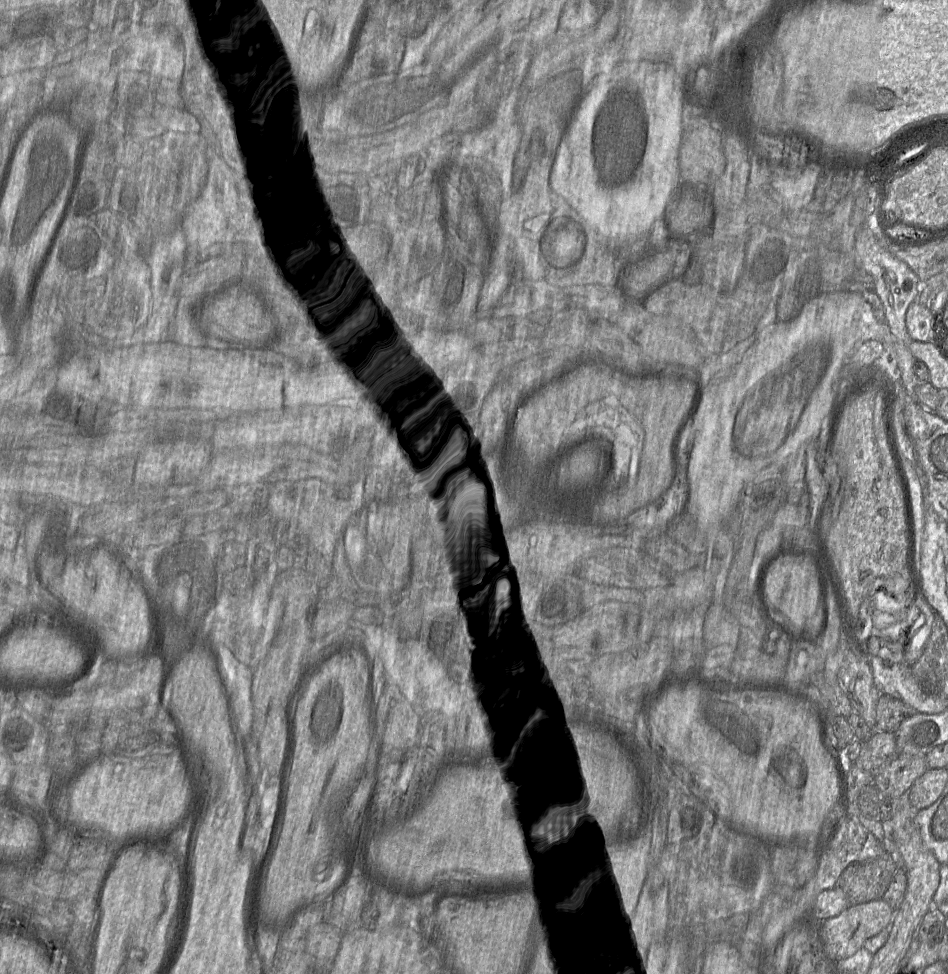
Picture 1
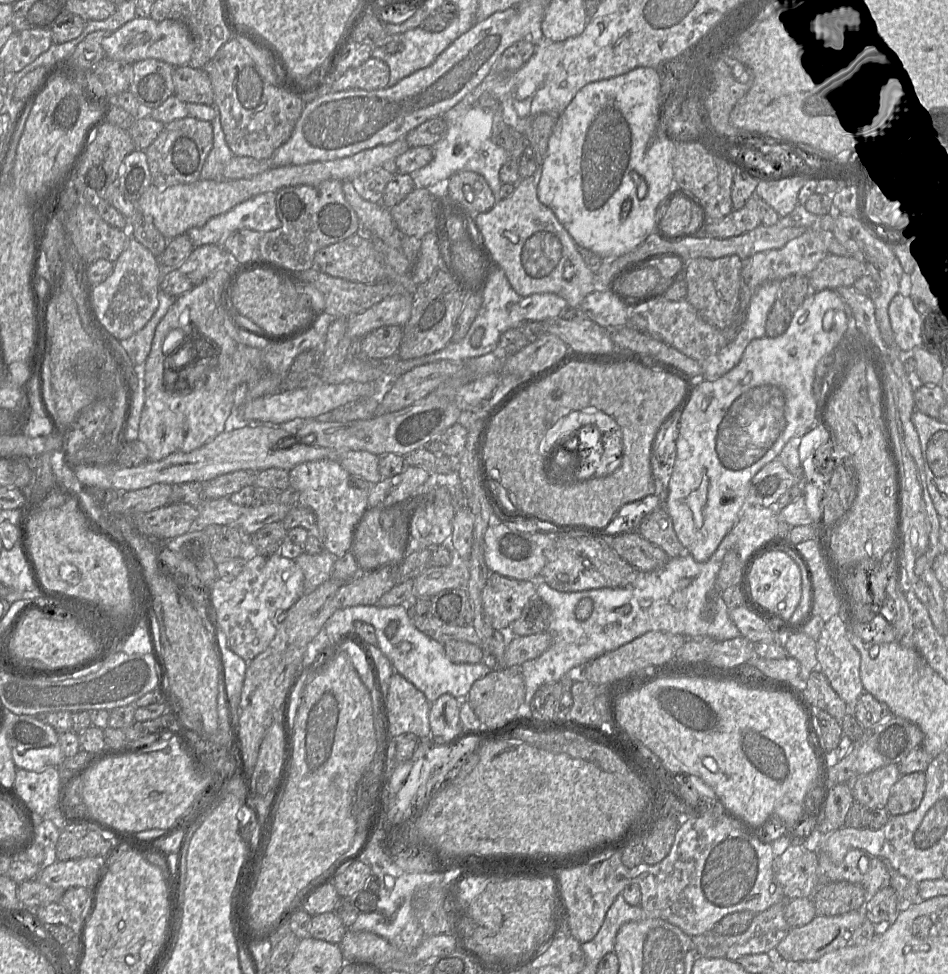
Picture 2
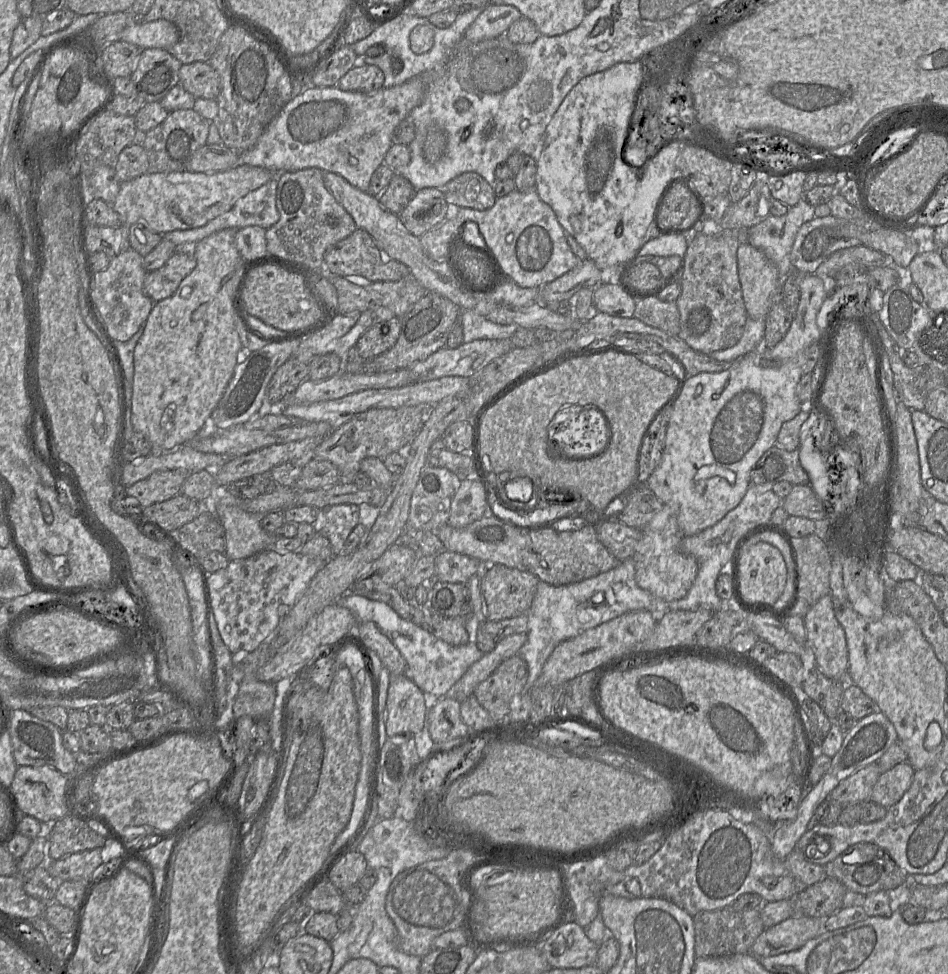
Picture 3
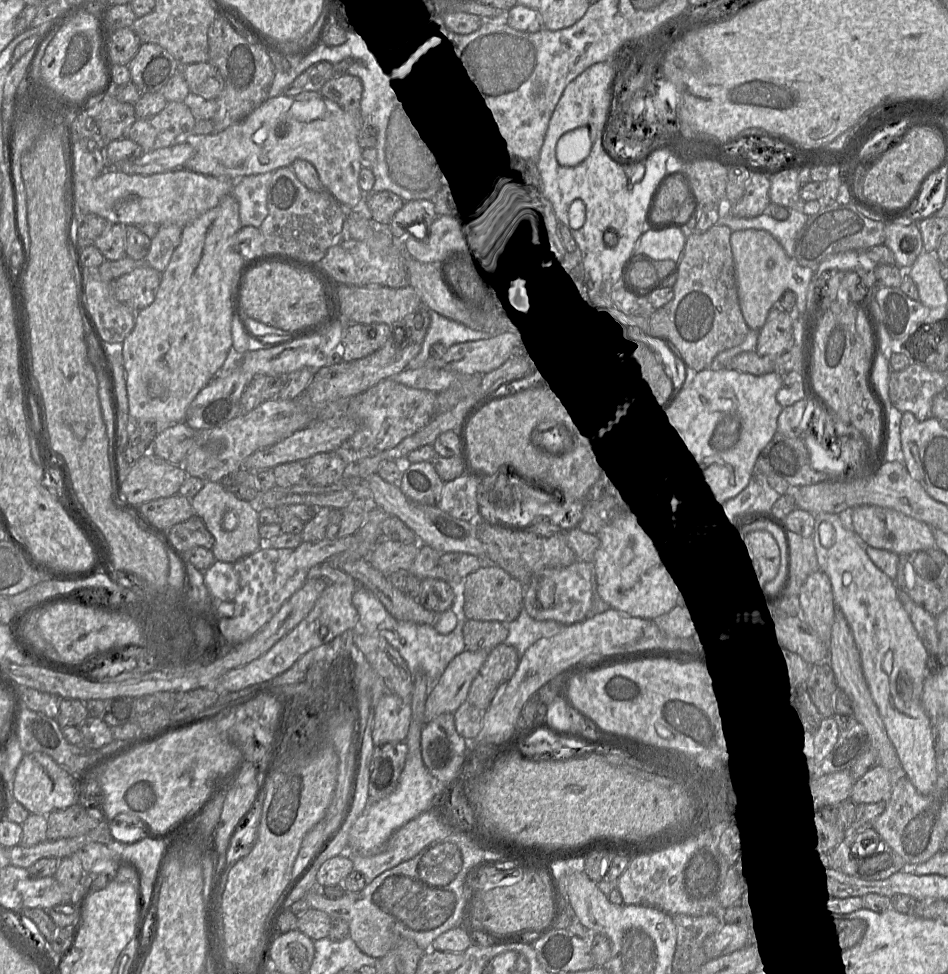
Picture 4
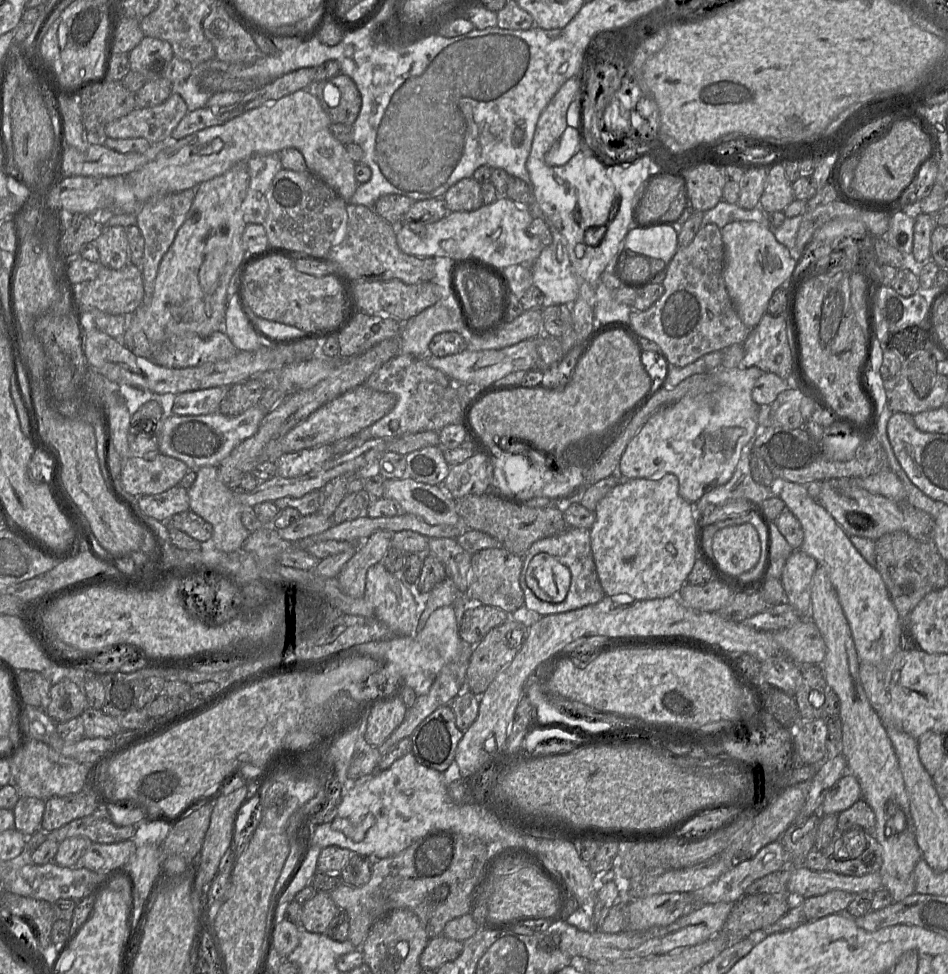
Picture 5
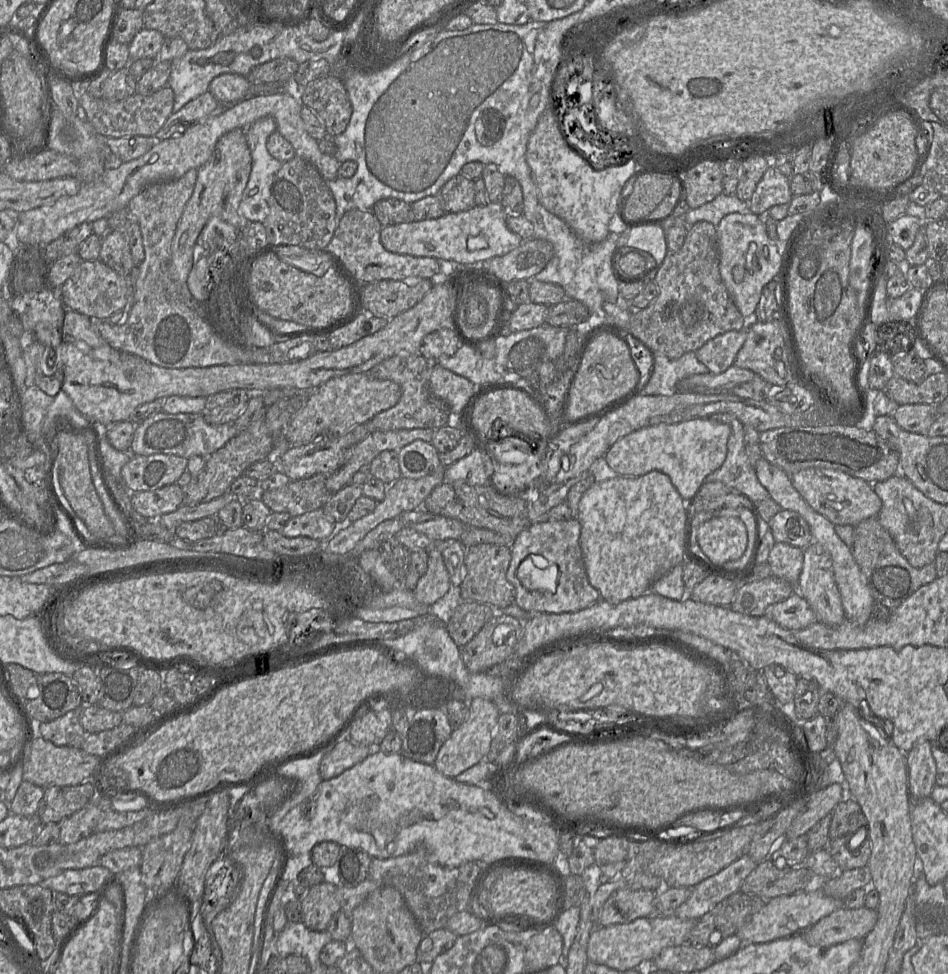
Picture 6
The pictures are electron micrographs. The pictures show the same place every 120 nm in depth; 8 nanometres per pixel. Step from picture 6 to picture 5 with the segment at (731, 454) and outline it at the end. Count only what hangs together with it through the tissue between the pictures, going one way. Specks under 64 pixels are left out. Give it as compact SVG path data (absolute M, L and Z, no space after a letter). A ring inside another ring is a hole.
M751 441L744 446L740 459L731 479L724 485L708 490L696 504L693 504L696 513L696 523L699 532L699 552L702 560L704 524L703 511L714 509L716 506L728 500L746 500L752 505L760 507L760 504L771 498L772 490L768 486L757 483L751 476L749 459L751 456Z

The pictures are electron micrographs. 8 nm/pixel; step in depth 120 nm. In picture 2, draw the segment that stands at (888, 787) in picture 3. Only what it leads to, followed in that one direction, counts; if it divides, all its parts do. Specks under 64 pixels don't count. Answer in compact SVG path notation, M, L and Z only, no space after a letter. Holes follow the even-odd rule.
M924 771L903 774L893 785L886 808L890 816L915 810L921 803L926 787Z

